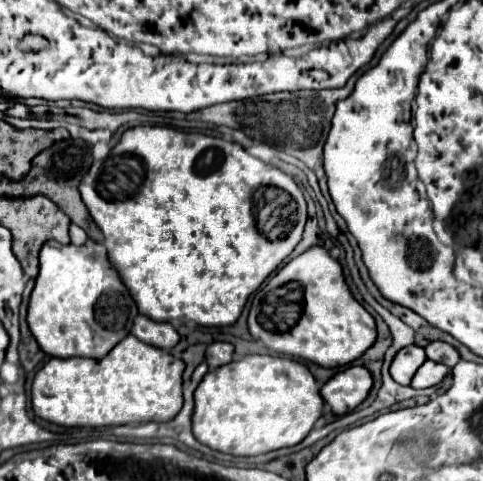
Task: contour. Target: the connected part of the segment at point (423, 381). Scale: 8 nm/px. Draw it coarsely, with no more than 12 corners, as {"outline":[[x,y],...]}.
{"outline":[[427,360],[413,376],[413,388],[437,386],[449,366]]}

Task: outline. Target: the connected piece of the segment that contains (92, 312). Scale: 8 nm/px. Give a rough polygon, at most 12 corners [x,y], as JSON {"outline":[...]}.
{"outline":[[47,242],[27,322],[103,358],[139,310],[105,246]]}

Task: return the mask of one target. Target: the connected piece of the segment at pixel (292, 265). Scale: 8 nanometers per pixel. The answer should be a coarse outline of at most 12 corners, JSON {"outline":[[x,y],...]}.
{"outline":[[323,246],[255,292],[271,352],[327,368],[377,338]]}

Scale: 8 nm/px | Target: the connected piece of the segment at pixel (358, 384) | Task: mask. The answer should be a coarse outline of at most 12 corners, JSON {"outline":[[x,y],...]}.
{"outline":[[365,366],[337,372],[323,388],[335,414],[355,410],[373,386]]}

